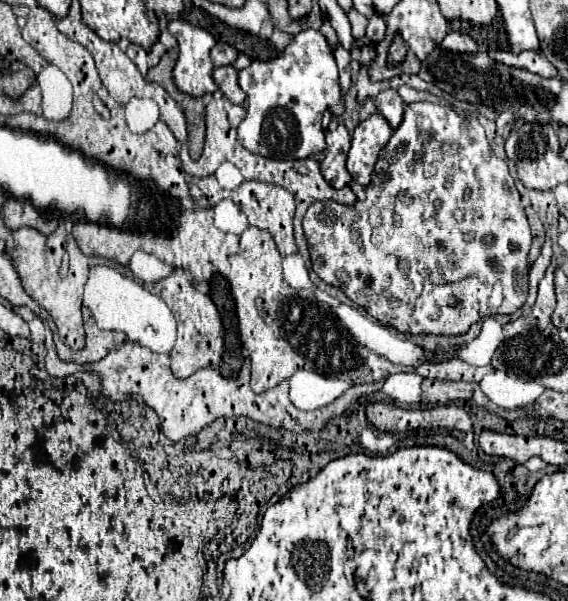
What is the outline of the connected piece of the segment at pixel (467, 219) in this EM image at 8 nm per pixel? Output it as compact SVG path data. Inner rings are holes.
M414 102L406 106L402 124L394 130L388 146L380 152L380 158L374 166L372 182L366 188L366 200L356 202L354 206L344 206L332 200L314 202L304 216L304 234L310 248L312 270L326 282L340 288L356 306L364 308L372 318L384 326L392 326L404 334L444 334L456 336L468 332L468 328L494 314L514 314L528 298L528 250L530 250L530 226L524 210L520 208L520 194L514 186L514 180L508 172L504 160L492 154L492 148L486 140L482 124L472 116L458 116L452 108L444 108L430 102Z

